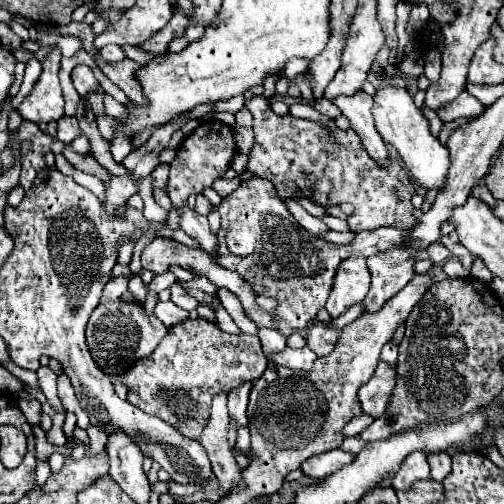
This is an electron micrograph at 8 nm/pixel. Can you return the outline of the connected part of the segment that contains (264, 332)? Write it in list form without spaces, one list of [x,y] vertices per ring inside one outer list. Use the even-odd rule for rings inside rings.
[[[258,329],[258,339],[262,341],[266,357],[270,357],[280,349],[286,349],[286,339],[280,333],[276,333],[276,329]]]

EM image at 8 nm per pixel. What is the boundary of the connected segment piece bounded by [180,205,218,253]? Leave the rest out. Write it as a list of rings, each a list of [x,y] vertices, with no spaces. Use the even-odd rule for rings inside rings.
[[[184,205],[184,209],[180,209],[180,229],[186,231],[192,239],[196,239],[206,253],[216,251],[218,243],[216,243],[216,235],[210,231],[208,219],[204,215],[194,213],[188,205]]]

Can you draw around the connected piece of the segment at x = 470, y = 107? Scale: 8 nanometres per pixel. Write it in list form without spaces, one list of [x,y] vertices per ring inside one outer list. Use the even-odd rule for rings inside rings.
[[[462,91],[454,101],[450,101],[448,105],[442,105],[436,113],[442,119],[442,123],[450,123],[458,117],[478,117],[482,111],[484,111],[484,105],[470,93]]]

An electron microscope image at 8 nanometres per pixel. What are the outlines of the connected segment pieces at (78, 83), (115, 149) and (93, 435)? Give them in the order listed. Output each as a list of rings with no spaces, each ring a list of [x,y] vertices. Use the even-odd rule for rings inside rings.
[[[74,67],[74,69],[72,69],[72,83],[74,83],[76,91],[78,91],[82,97],[88,97],[88,89],[94,87],[98,81],[94,79],[92,69],[88,69],[88,67]]]
[[[122,135],[120,137],[114,137],[112,143],[110,143],[110,151],[112,151],[114,161],[120,165],[124,161],[124,157],[132,151],[132,143],[128,143],[126,137],[122,137]]]
[[[90,425],[90,427],[86,429],[86,433],[88,433],[88,443],[90,443],[88,455],[90,455],[92,451],[104,451],[104,449],[106,449],[106,439],[108,439],[108,435],[106,435],[102,429],[96,429],[94,425]]]

